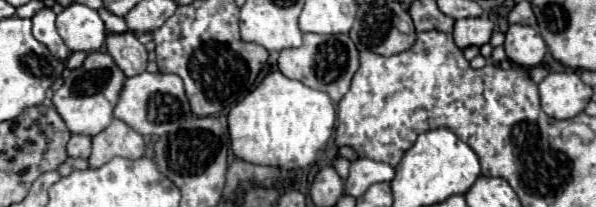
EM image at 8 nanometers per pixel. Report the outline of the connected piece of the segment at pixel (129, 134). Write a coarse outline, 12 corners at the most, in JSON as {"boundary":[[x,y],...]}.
{"boundary":[[122,120],[92,136],[88,166],[144,156],[142,136]]}

